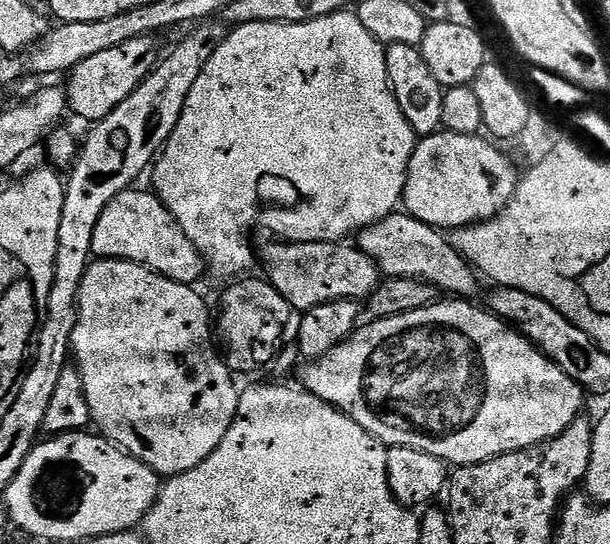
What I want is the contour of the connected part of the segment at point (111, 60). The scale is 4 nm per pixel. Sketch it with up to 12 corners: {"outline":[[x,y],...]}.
{"outline":[[153,35],[92,54],[64,83],[69,111],[112,114],[158,67]]}

